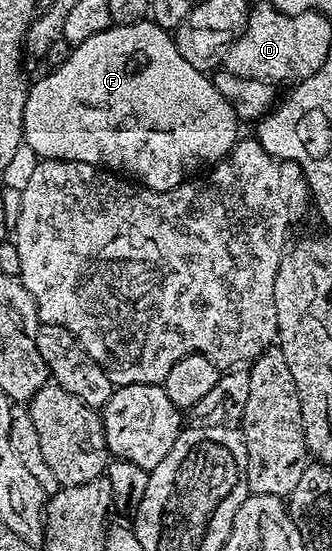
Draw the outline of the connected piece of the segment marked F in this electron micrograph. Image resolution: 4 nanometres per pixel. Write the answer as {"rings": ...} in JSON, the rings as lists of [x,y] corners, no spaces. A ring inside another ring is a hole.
{"rings":[[[150,20],[134,22],[128,26],[112,25],[108,30],[97,32],[96,35],[76,45],[70,56],[60,66],[54,67],[47,73],[51,74],[45,75],[36,86],[34,83],[28,89],[23,117],[23,141],[43,160],[63,158],[67,162],[94,162],[112,172],[122,172],[134,181],[148,186],[150,190],[172,190],[188,176],[198,175],[204,168],[210,168],[222,160],[235,147],[240,137],[240,119],[235,117],[233,108],[227,103],[225,96],[217,92],[217,88],[204,71],[193,68],[193,64],[189,64],[189,60],[181,56],[174,37],[168,31],[162,30],[156,22]]]}

